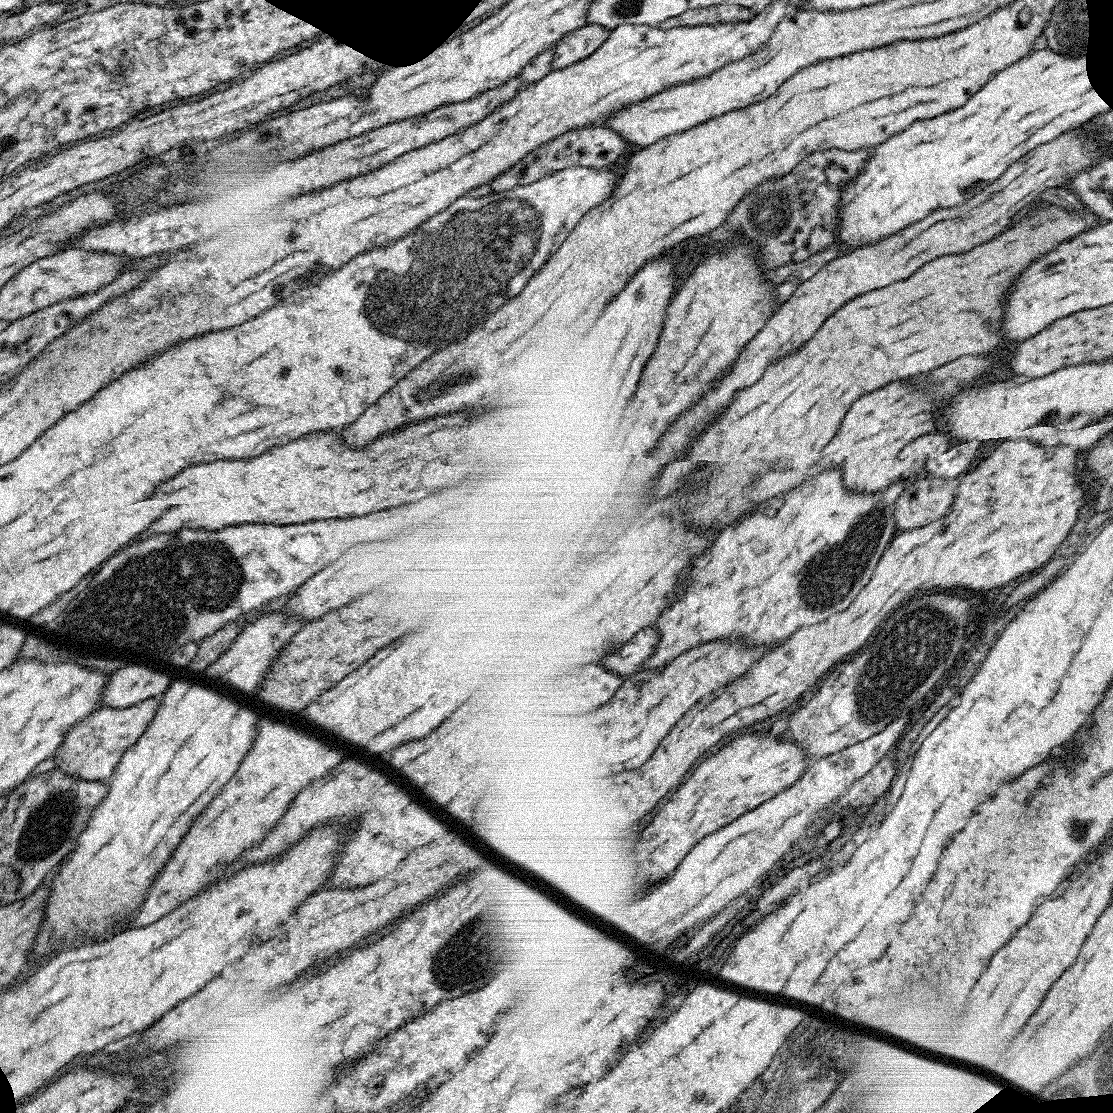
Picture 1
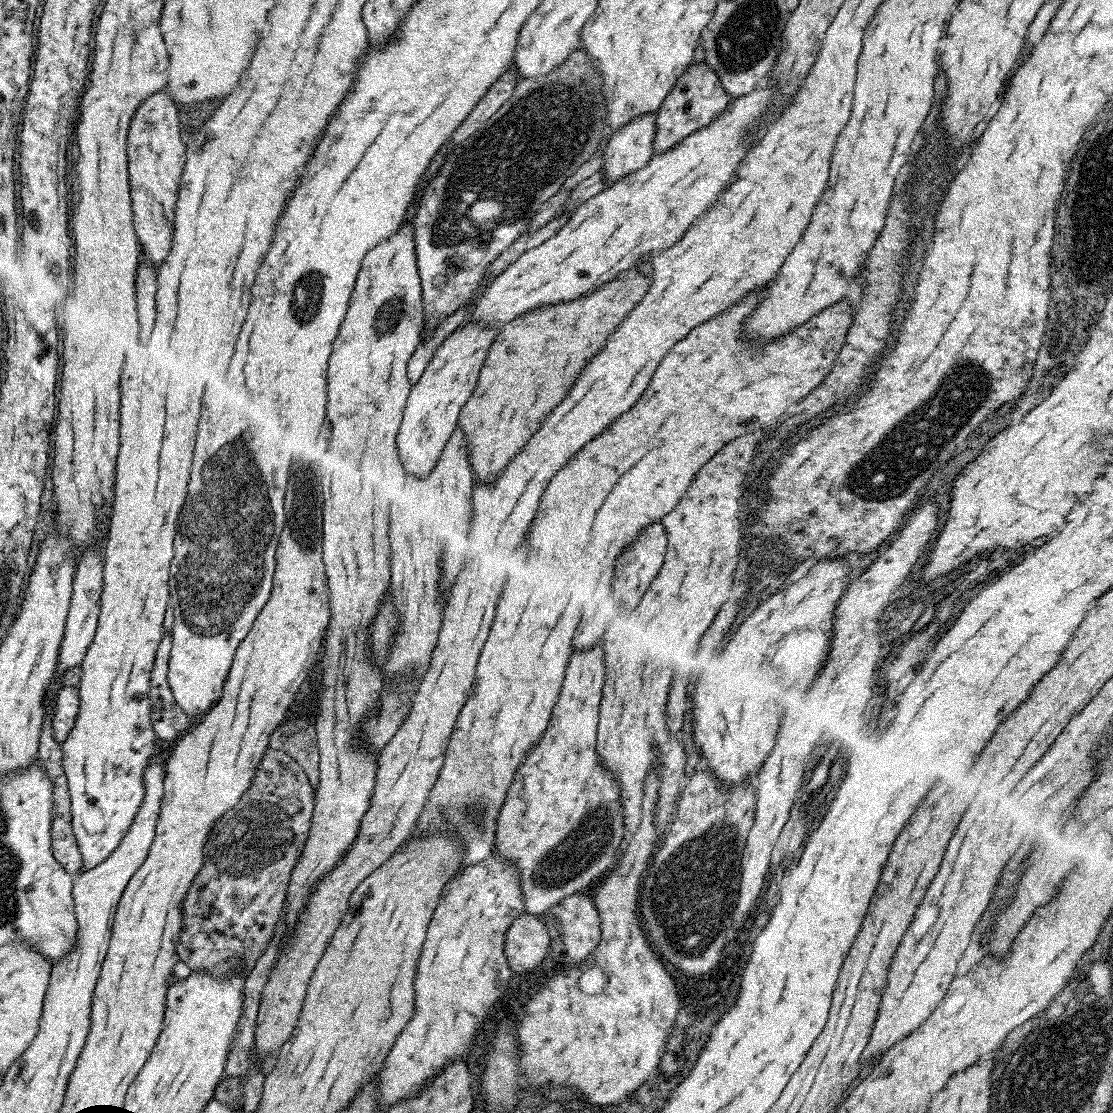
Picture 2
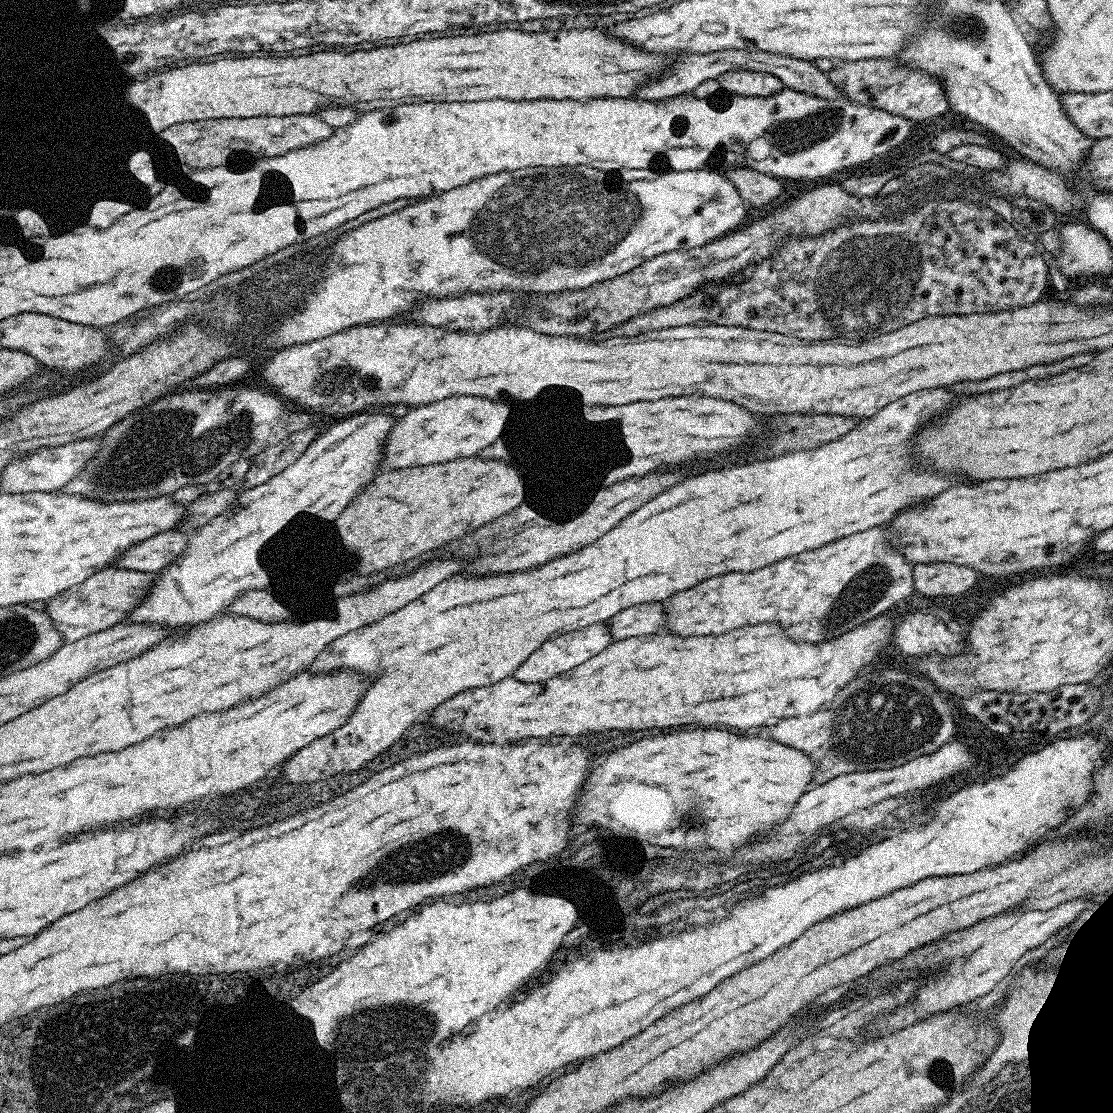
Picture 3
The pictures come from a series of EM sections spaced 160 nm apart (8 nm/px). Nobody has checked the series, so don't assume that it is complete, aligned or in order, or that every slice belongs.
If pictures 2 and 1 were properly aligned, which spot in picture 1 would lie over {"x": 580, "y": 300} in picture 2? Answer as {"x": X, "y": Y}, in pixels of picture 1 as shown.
{"x": 317, "y": 666}

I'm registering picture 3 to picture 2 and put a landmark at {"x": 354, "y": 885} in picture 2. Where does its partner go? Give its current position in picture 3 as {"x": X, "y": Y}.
{"x": 904, "y": 407}

